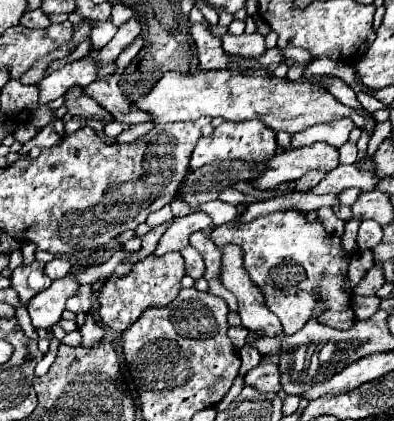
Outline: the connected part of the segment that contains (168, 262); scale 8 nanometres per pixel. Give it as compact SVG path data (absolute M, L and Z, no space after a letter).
M169 252L165 256L149 256L147 260L135 264L131 274L119 278L119 280L105 280L101 294L99 294L99 316L105 322L105 326L125 332L147 308L151 306L167 306L171 300L177 298L181 290L181 278L185 276L183 258L179 252Z

